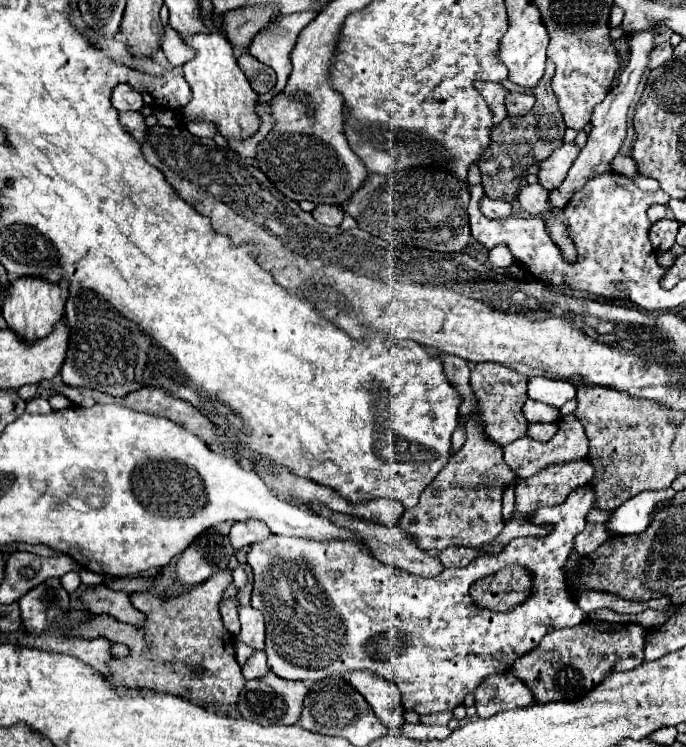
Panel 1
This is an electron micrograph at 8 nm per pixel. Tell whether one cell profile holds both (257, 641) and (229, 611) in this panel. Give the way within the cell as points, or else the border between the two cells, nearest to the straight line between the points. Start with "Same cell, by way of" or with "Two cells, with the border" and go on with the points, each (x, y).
Two cells, with the border (237, 638), (241, 630), (241, 624), (239, 623), (239, 607), (241, 606)

